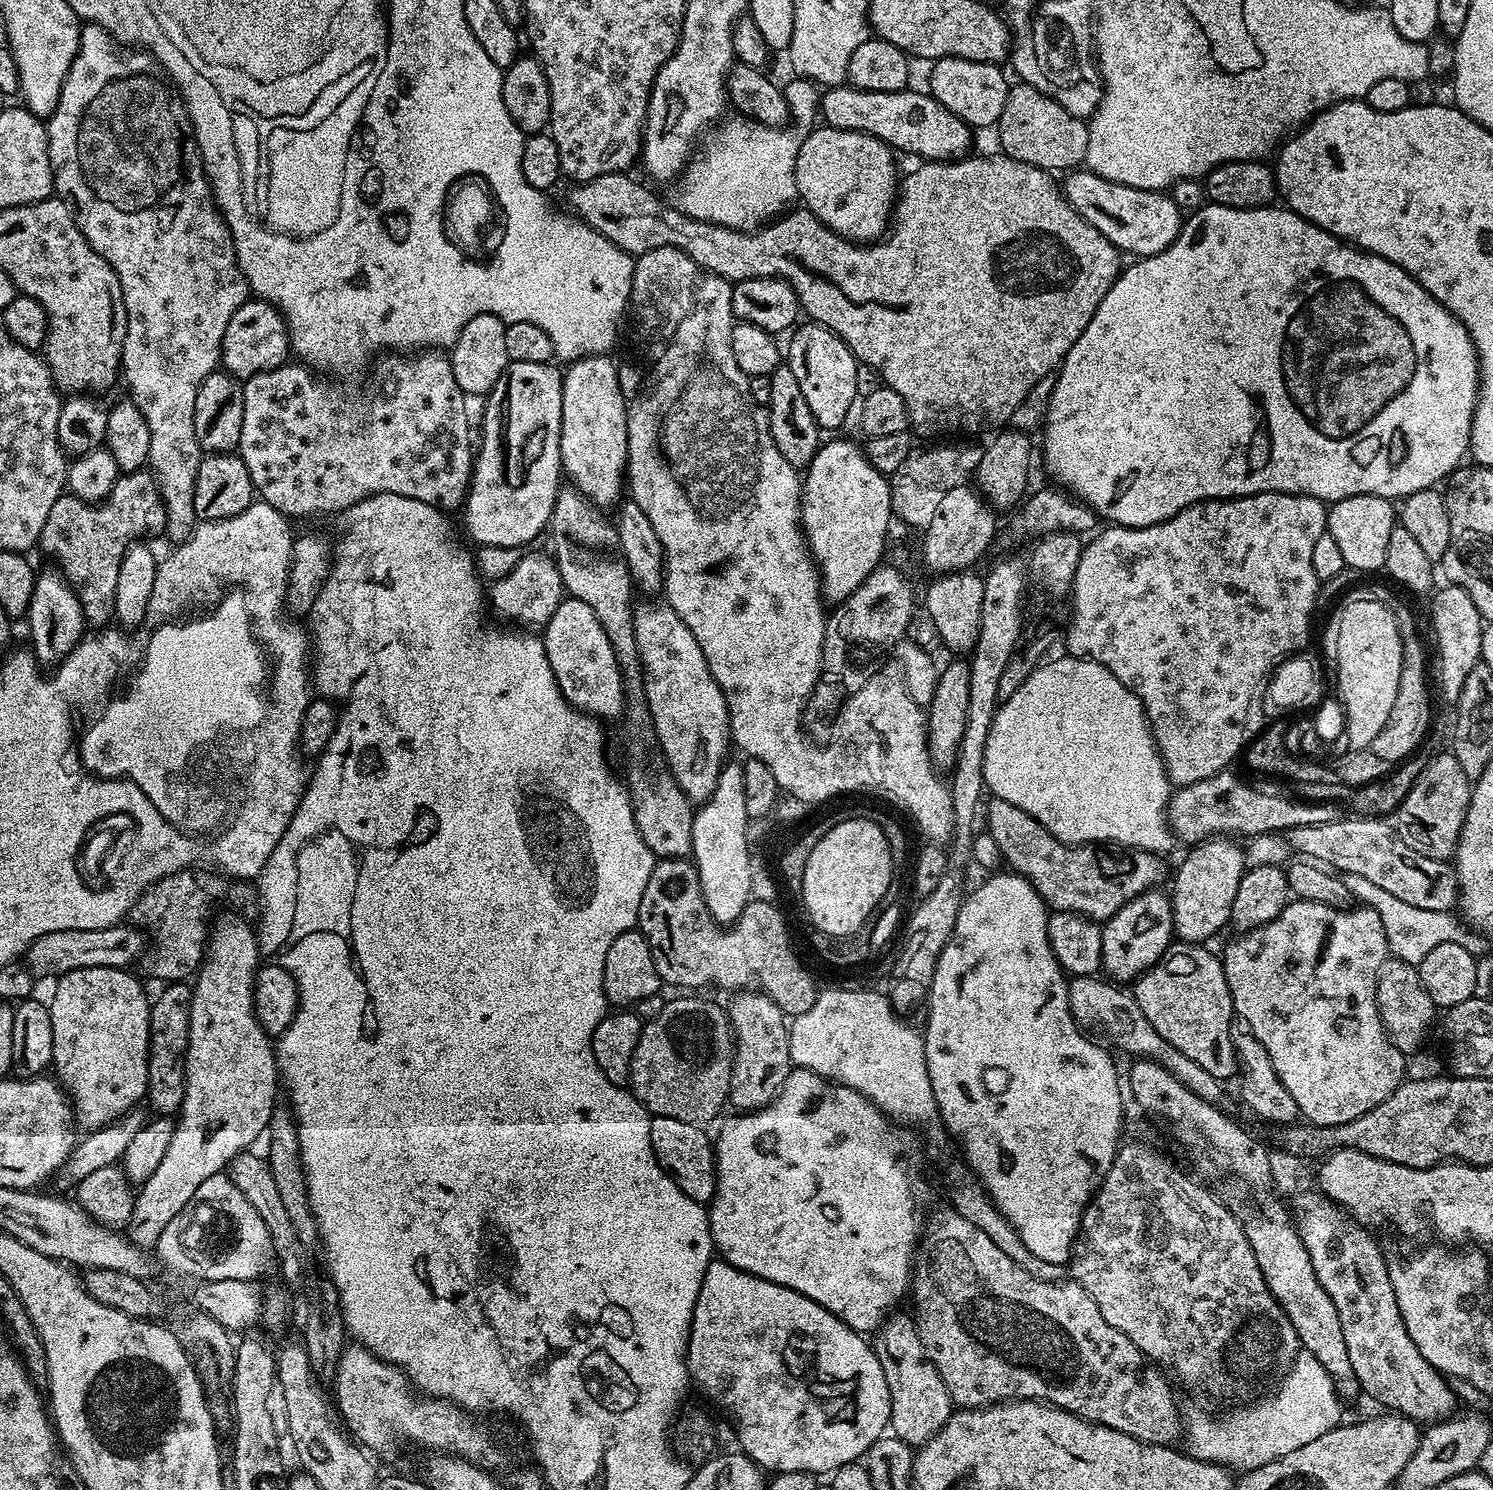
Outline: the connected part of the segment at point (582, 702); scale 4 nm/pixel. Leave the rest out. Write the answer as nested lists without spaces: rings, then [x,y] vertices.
[[[571,598],[561,600],[558,610],[554,610],[547,624],[543,625],[542,639],[546,658],[550,662],[550,670],[554,670],[554,678],[558,682],[560,692],[568,699],[569,704],[589,714],[599,714],[601,717],[619,717],[623,713],[626,703],[624,675],[620,672],[616,651],[610,644],[610,638],[606,636],[606,630],[602,628],[602,622],[598,622],[594,610],[590,610],[586,602]]]

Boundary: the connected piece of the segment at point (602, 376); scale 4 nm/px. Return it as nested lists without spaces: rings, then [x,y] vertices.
[[[608,354],[580,356],[562,372],[560,467],[572,479],[571,485],[601,510],[611,509],[621,499],[628,467],[628,404],[619,390],[618,364],[612,358]]]

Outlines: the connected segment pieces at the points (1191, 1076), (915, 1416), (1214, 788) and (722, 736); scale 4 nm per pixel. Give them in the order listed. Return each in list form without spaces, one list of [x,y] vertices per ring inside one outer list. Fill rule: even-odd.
[[[1099,975],[1077,976],[1068,981],[1068,997],[1070,998],[1070,1010],[1076,1023],[1088,1028],[1101,1028],[1108,1036],[1113,1036],[1126,1052],[1133,1052],[1133,1057],[1157,1060],[1166,1070],[1170,1070],[1198,1098],[1217,1106],[1223,1105],[1225,1085],[1210,1070],[1202,1070],[1198,1062],[1186,1058],[1178,1046],[1170,1046],[1158,1030],[1154,1030],[1154,1022],[1142,1014],[1142,1006],[1138,1006],[1136,997],[1131,991],[1122,989],[1107,979],[1100,980]],[[1116,987],[1116,988],[1115,988]],[[1088,1027],[1088,1028],[1087,1028]]]
[[[897,1311],[889,1315],[874,1336],[876,1357],[886,1374],[890,1390],[890,1432],[907,1444],[925,1444],[952,1417],[954,1405],[942,1374],[930,1362],[922,1338],[918,1338],[916,1321],[911,1315]],[[897,1315],[897,1316],[896,1316]],[[876,1339],[876,1340],[875,1340]]]
[[[1232,770],[1202,778],[1202,782],[1179,785],[1168,800],[1168,824],[1172,827],[1173,837],[1177,841],[1185,840],[1185,845],[1188,846],[1202,840],[1211,840],[1213,836],[1227,837],[1235,834],[1237,837],[1251,838],[1261,834],[1278,834],[1294,827],[1330,823],[1337,816],[1338,812],[1332,804],[1311,804],[1288,792],[1255,788],[1254,785],[1239,780]]]
[[[648,598],[645,604],[637,603],[632,609],[634,614],[634,638],[638,642],[640,665],[644,671],[644,693],[648,699],[648,709],[652,715],[652,728],[656,732],[659,751],[664,751],[663,759],[673,778],[682,786],[689,800],[703,802],[718,784],[718,774],[726,763],[724,755],[730,748],[730,729],[728,727],[728,703],[720,684],[710,674],[710,666],[702,654],[698,638],[678,618],[678,614],[667,602]]]

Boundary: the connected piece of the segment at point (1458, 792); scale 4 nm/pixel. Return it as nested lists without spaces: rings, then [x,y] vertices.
[[[1444,750],[1424,765],[1422,774],[1414,782],[1410,794],[1394,813],[1394,825],[1402,841],[1427,858],[1451,861],[1466,822],[1466,814],[1472,797],[1473,781],[1451,751]]]

